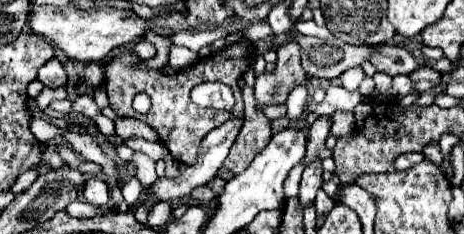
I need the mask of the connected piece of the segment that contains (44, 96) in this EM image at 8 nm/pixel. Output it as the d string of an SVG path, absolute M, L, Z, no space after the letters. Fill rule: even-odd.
M43 87L43 91L37 95L37 103L39 103L41 109L45 109L45 107L49 107L51 101L65 99L65 97L67 97L65 87L59 87L59 89L47 89L47 87Z

